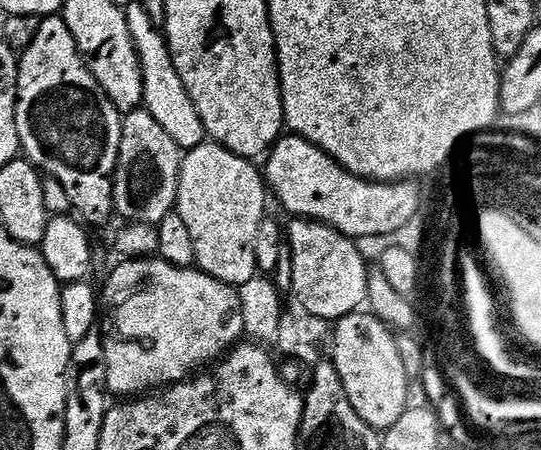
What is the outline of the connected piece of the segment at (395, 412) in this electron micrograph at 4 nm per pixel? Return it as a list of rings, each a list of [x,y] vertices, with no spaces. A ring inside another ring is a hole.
[[[371,311],[350,313],[338,321],[342,325],[342,341],[336,344],[338,354],[332,360],[341,377],[347,399],[361,421],[377,431],[388,430],[410,406],[408,395],[412,393],[411,385],[408,384],[404,375],[404,365],[398,359],[398,351],[390,343],[392,339],[388,335],[388,328]],[[362,357],[366,357],[370,362],[366,367],[366,381],[369,385],[367,393],[358,392],[354,385],[355,375],[362,371],[360,363]]]

